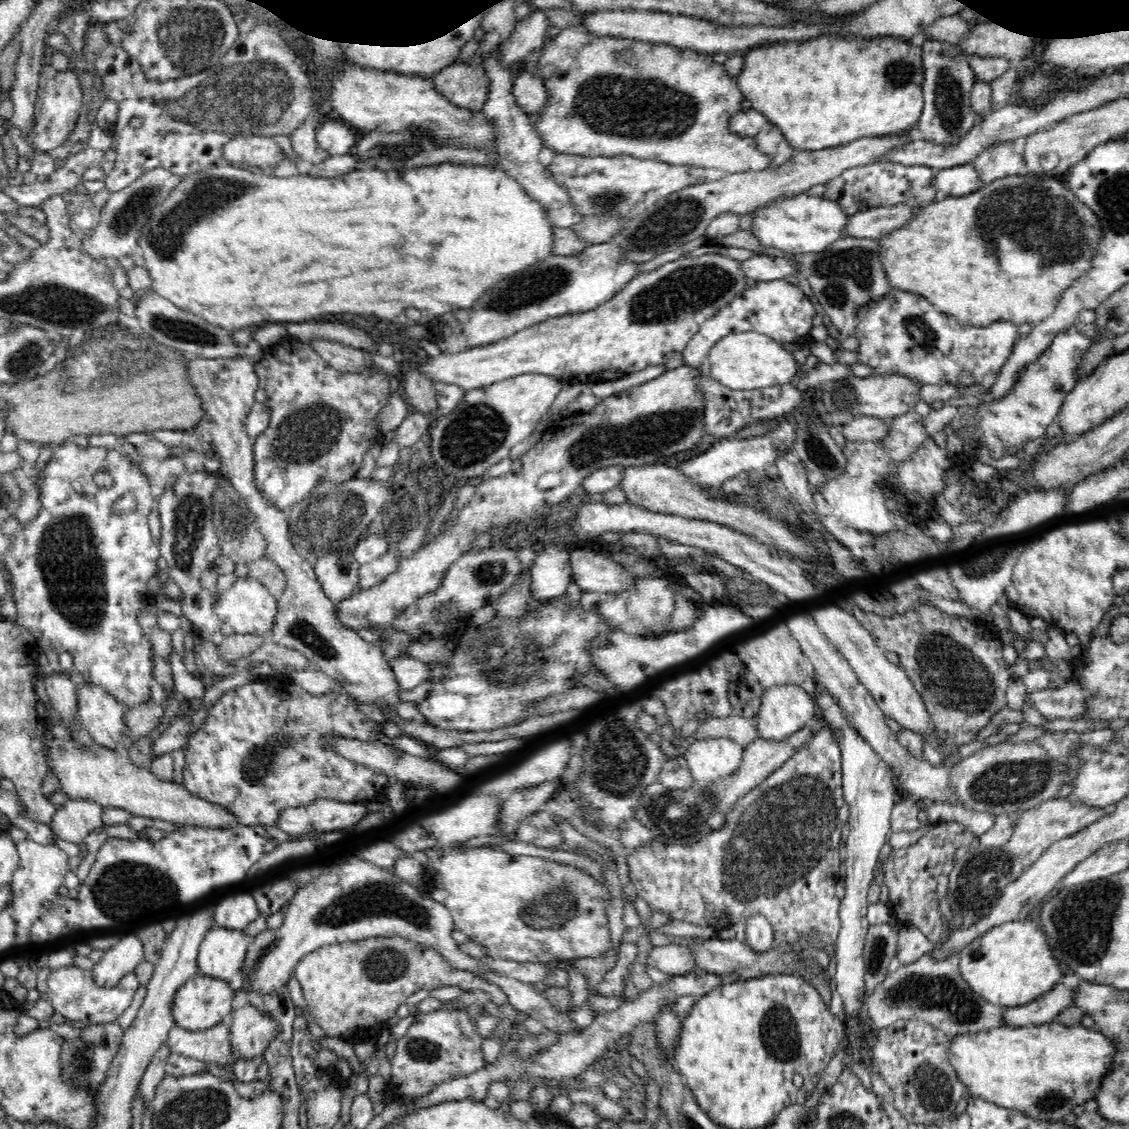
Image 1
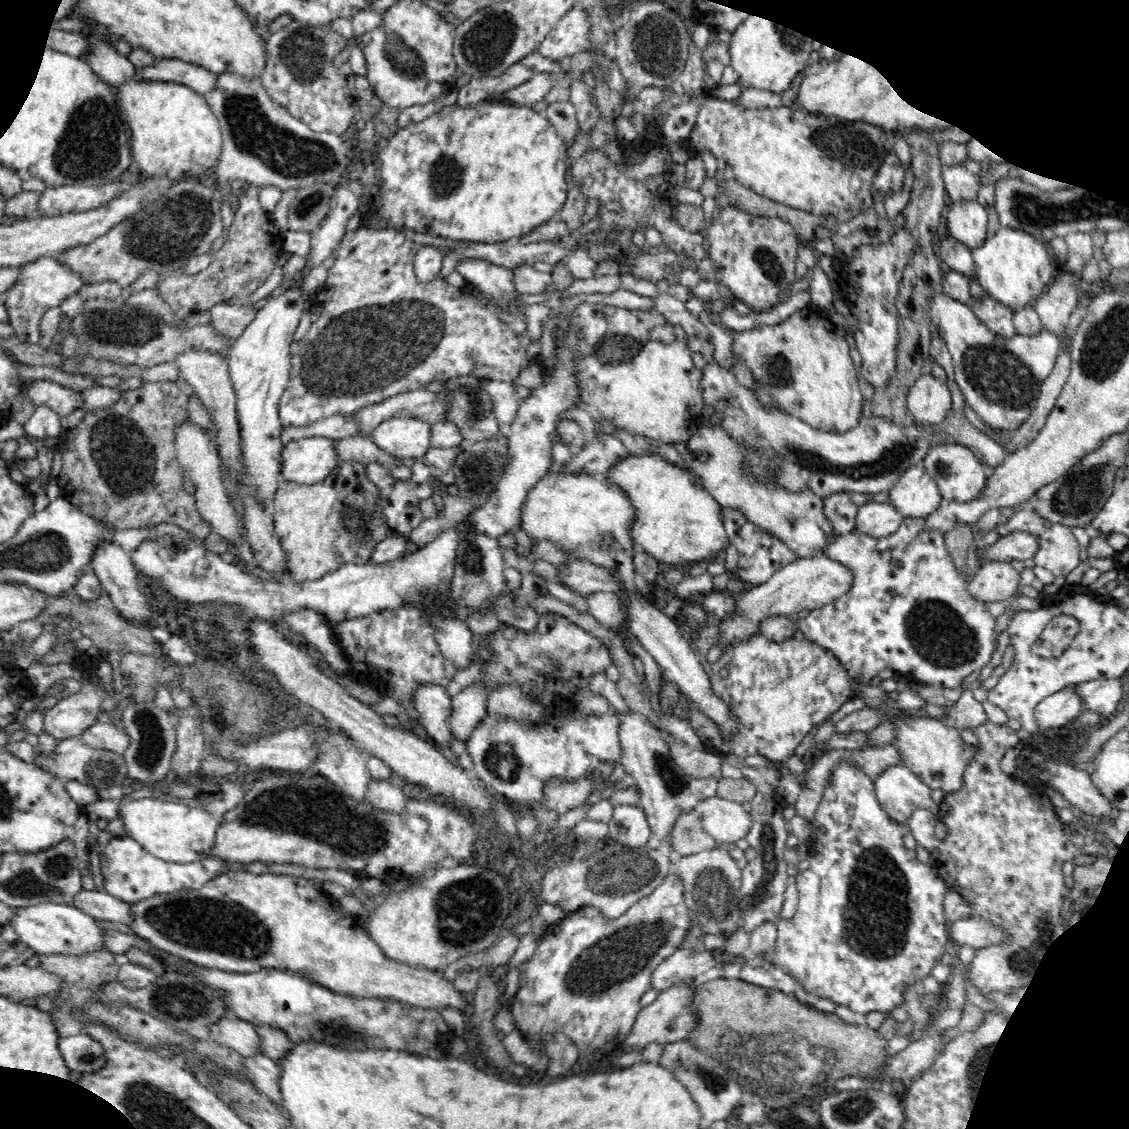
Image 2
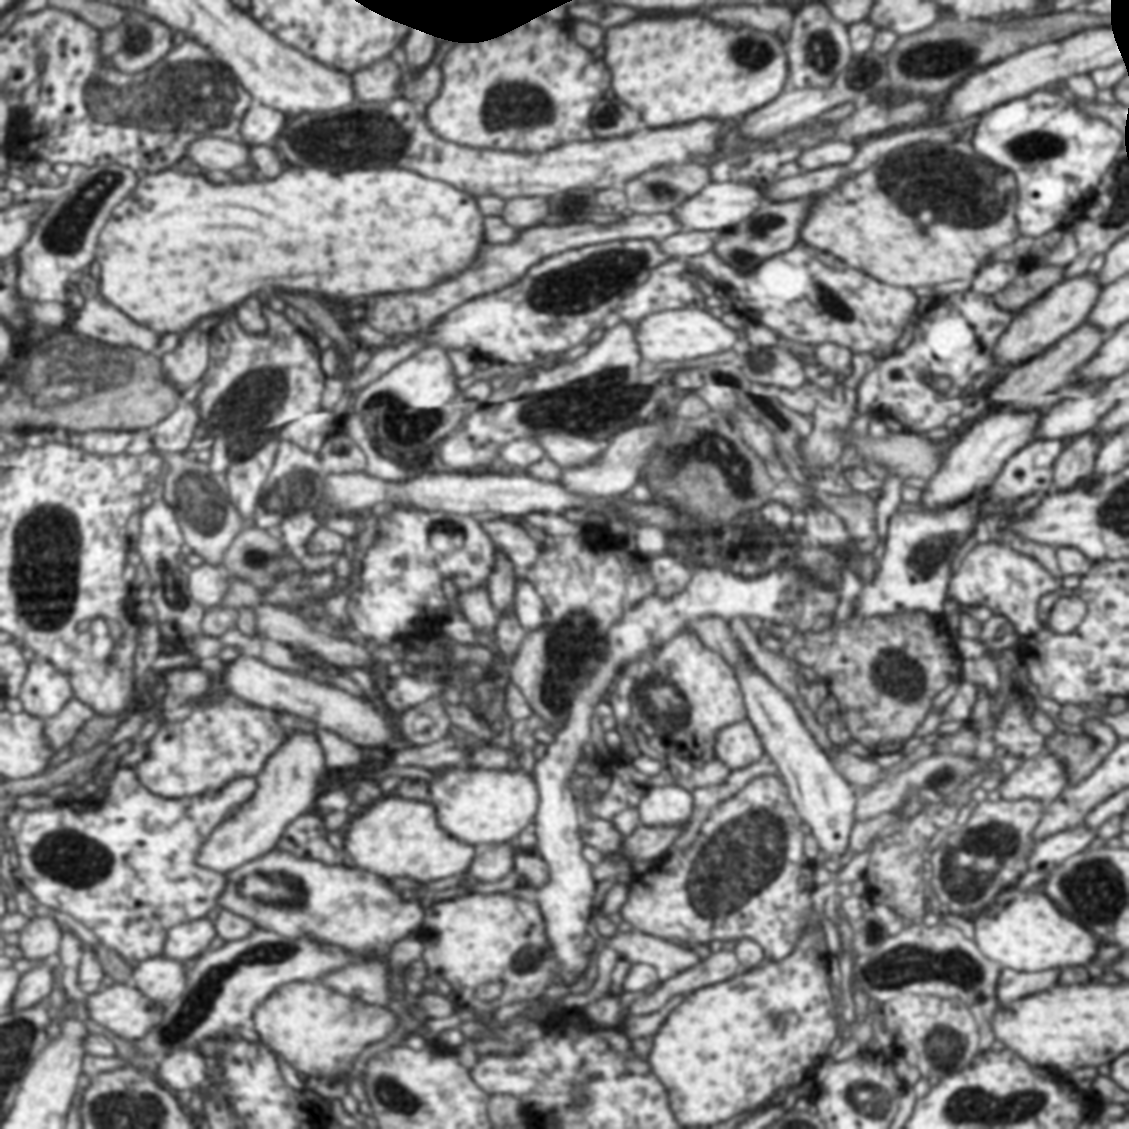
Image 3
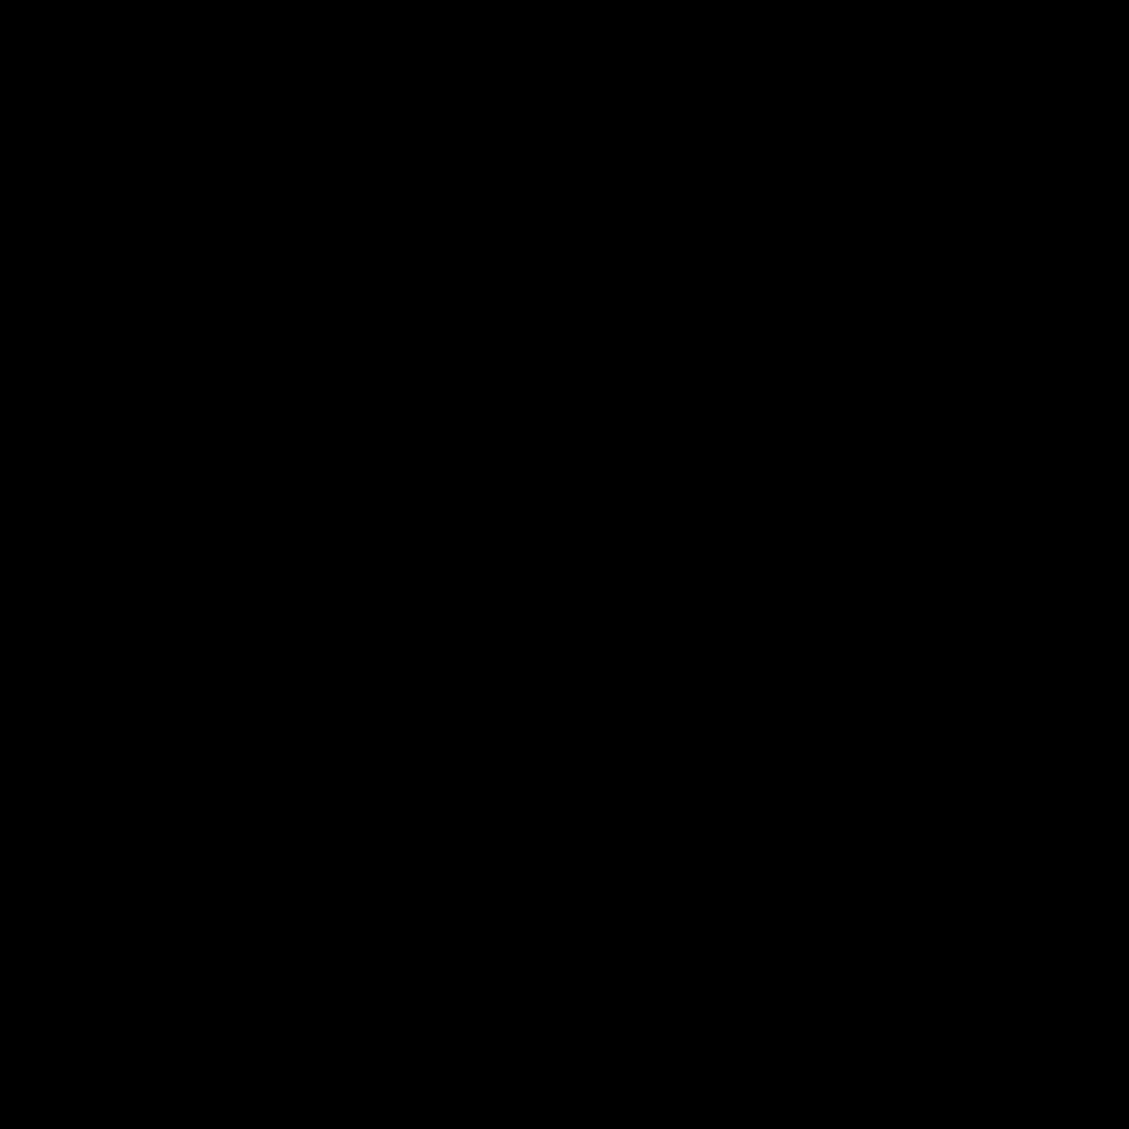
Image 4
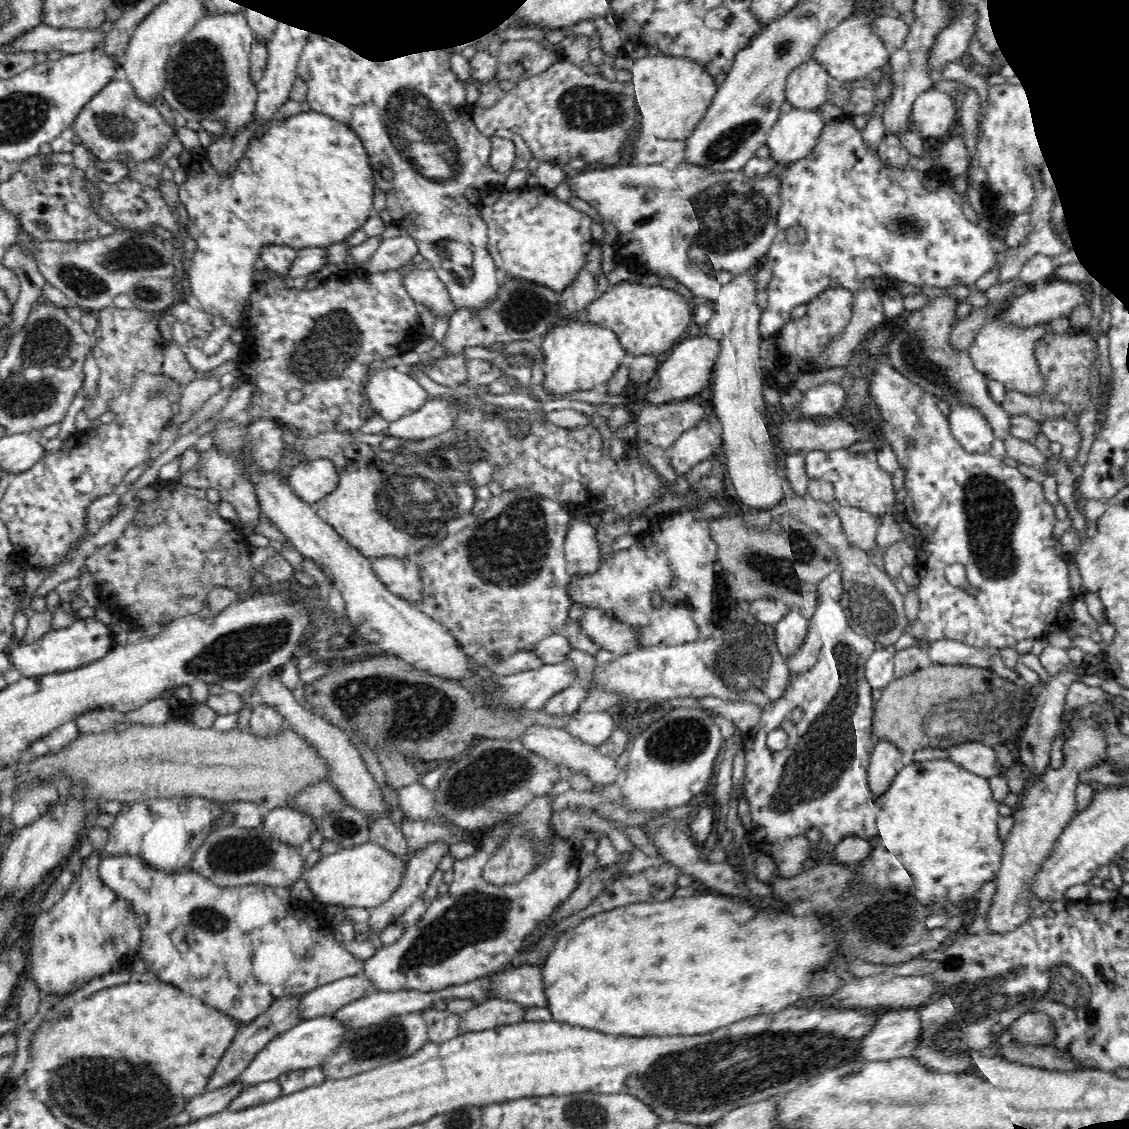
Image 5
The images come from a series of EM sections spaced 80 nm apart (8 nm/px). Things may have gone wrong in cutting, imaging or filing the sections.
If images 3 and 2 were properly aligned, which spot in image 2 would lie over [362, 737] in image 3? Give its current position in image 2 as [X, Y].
[669, 628]

